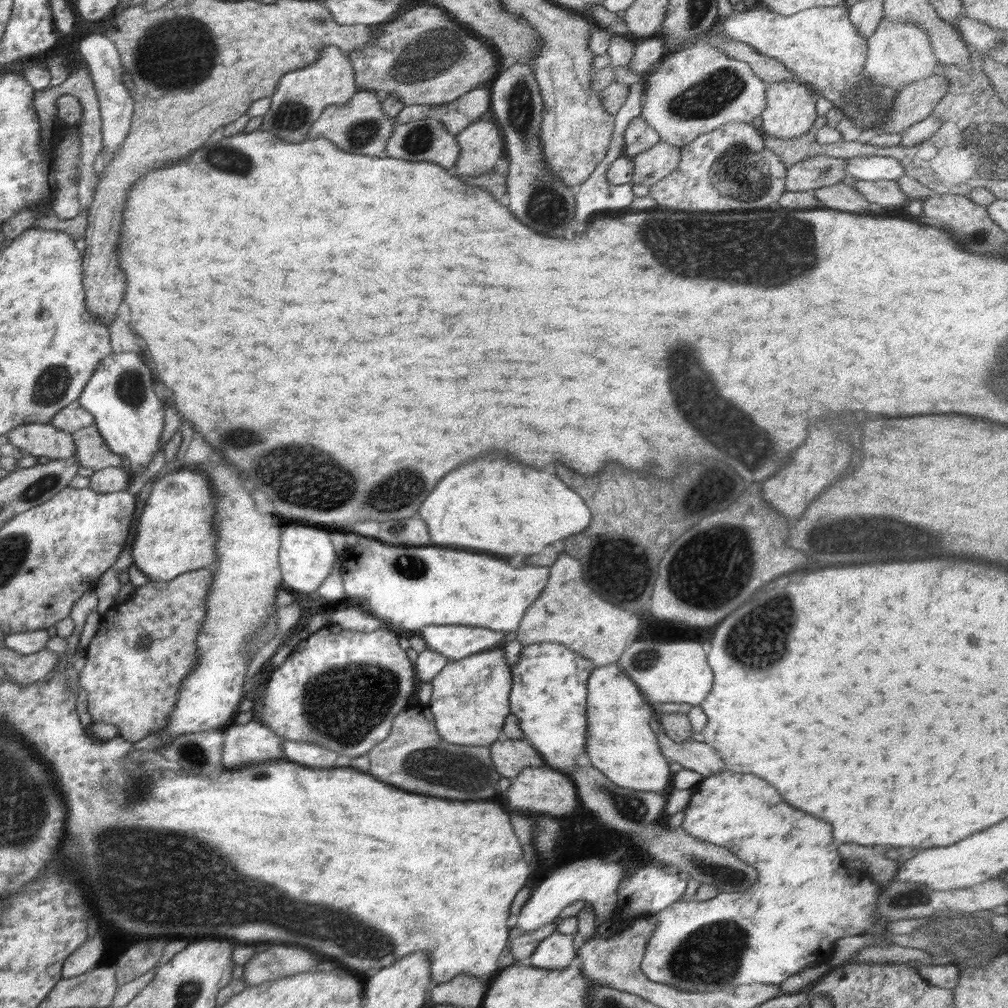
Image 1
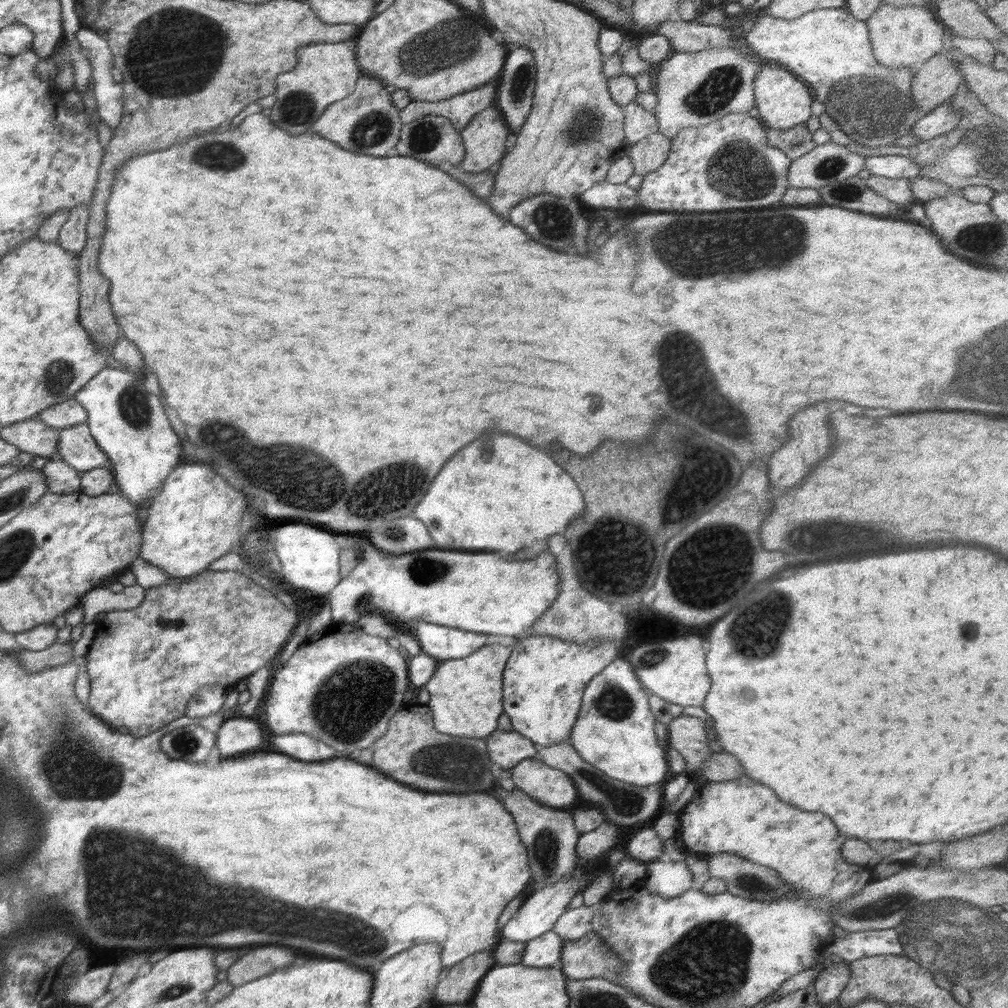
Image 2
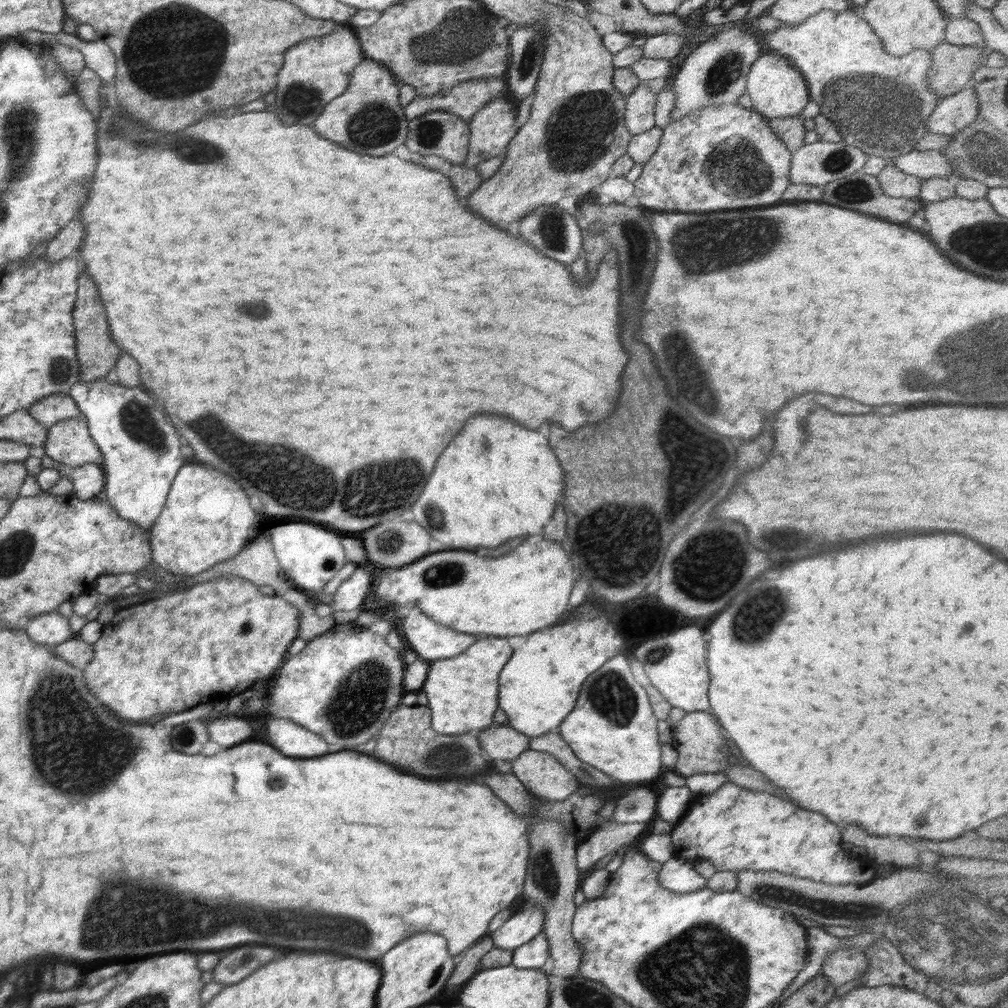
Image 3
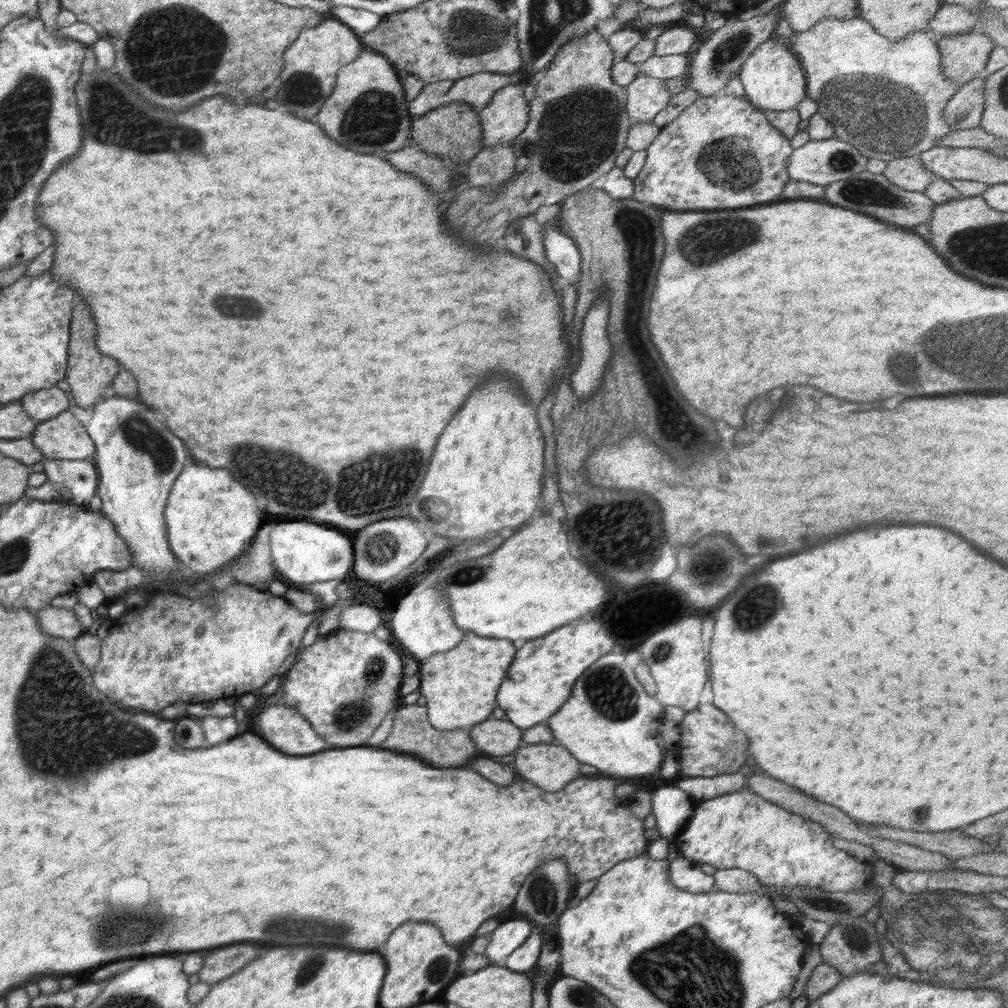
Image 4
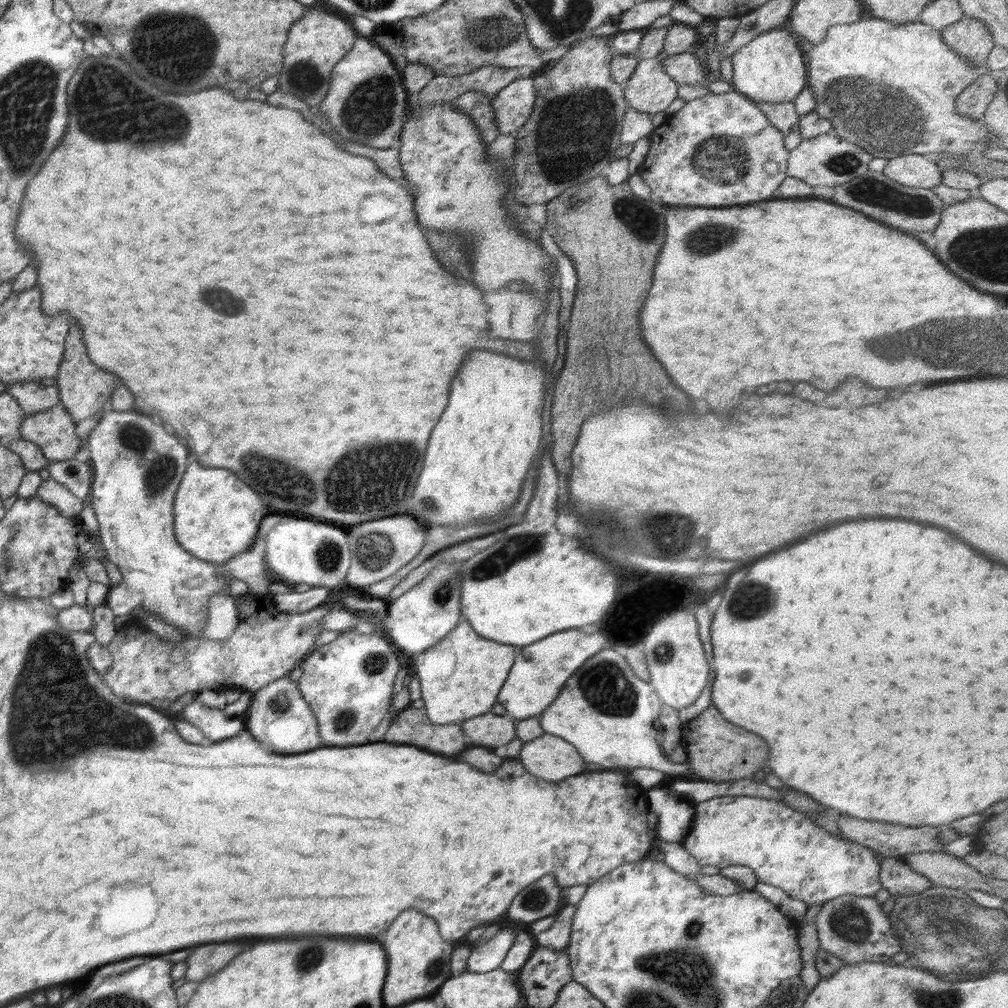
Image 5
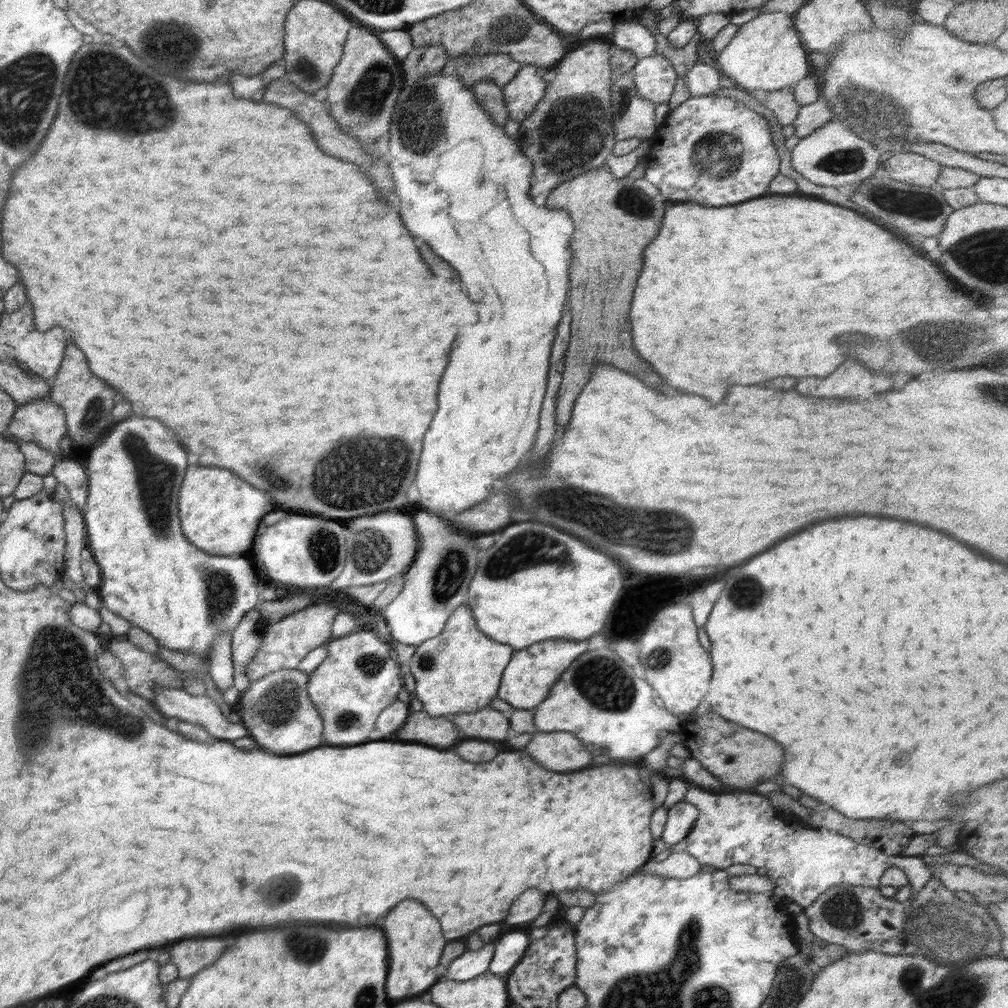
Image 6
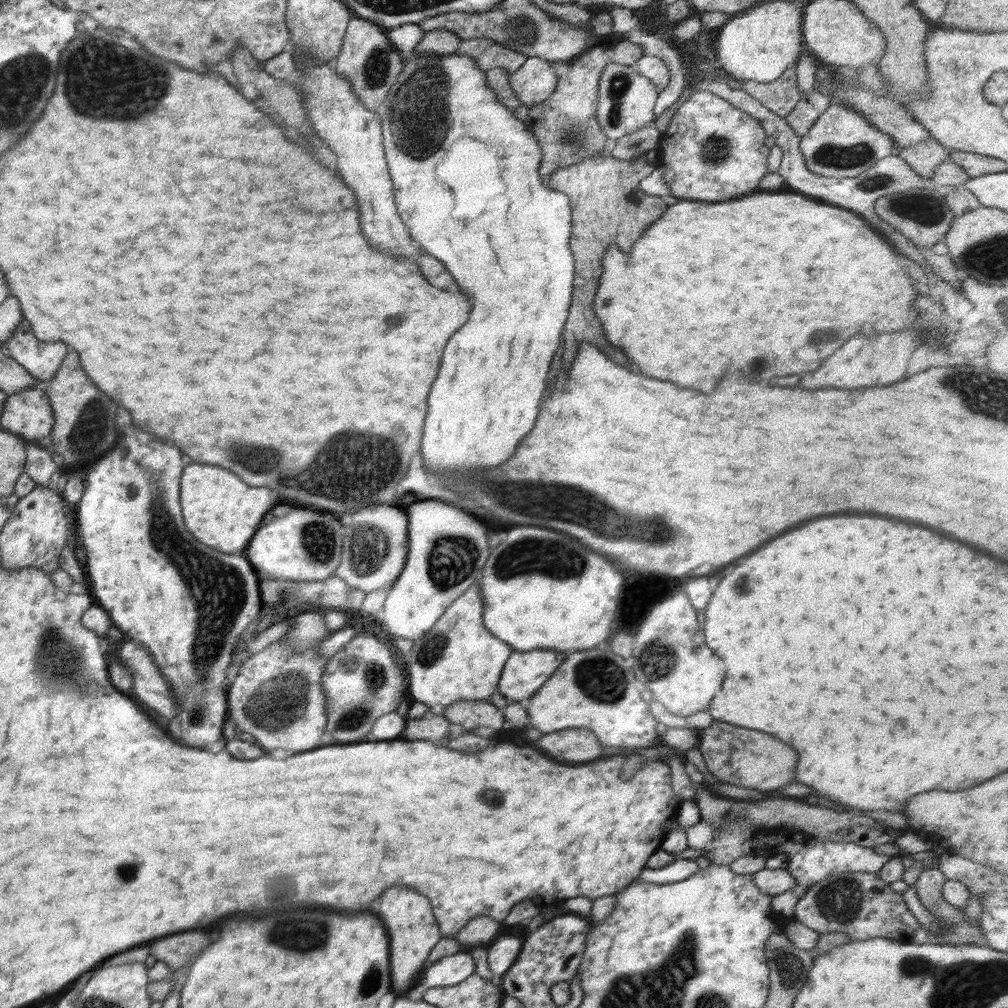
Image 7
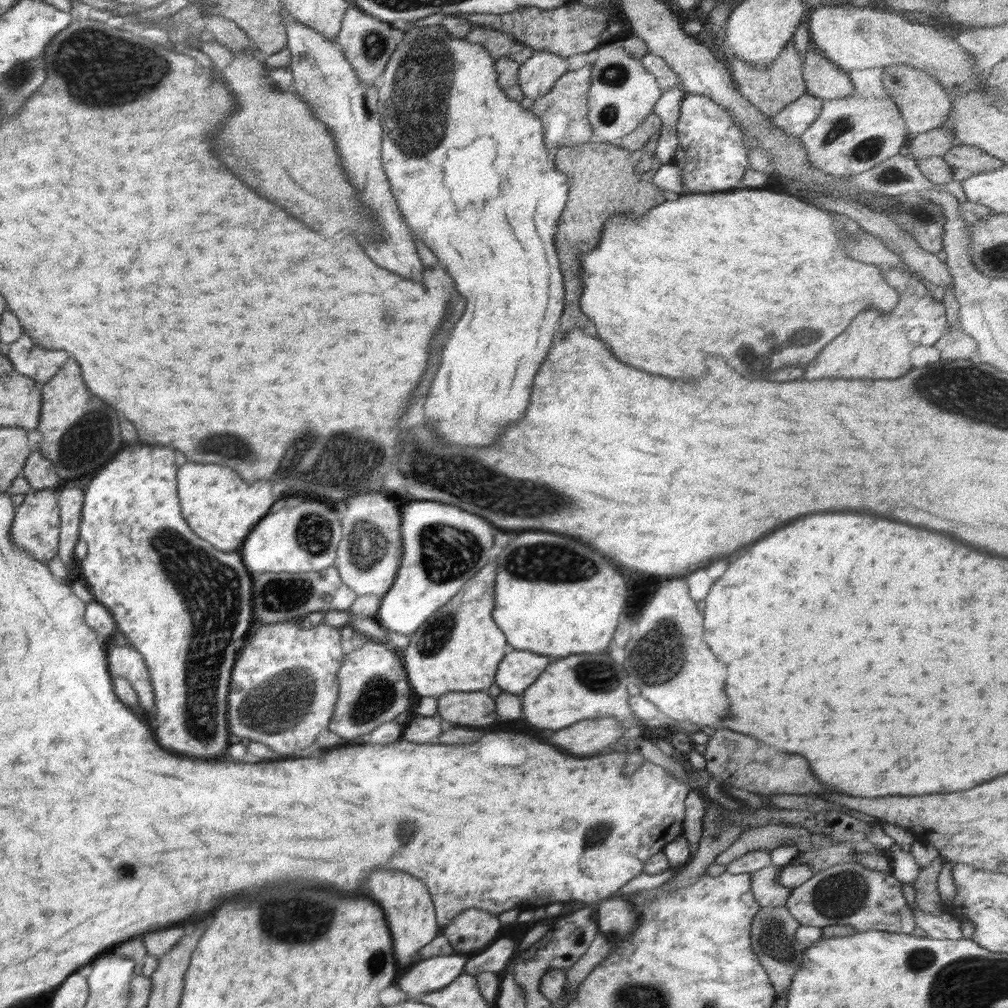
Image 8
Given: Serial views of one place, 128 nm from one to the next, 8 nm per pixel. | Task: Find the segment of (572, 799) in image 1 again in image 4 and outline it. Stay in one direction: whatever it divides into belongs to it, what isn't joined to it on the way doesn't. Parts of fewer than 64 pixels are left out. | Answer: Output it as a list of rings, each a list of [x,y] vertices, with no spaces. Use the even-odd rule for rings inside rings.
[[[557,743],[521,746],[514,755],[512,763],[518,776],[546,792],[558,792],[582,776],[579,760]]]

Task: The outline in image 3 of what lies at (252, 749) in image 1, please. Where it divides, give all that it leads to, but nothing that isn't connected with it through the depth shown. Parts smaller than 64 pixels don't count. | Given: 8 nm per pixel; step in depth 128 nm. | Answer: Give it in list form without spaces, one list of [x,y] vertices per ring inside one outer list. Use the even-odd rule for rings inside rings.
[[[233,715],[216,718],[206,723],[206,728],[209,740],[218,743],[224,749],[238,746],[254,736],[250,723]]]

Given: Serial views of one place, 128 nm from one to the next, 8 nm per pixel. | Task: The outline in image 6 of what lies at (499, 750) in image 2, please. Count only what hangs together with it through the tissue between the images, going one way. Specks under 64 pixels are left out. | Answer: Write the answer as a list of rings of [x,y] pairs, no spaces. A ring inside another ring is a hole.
[[[491,706],[476,712],[454,714],[452,722],[462,732],[463,737],[481,739],[482,741],[496,740],[506,742],[508,728],[511,727],[508,715]]]

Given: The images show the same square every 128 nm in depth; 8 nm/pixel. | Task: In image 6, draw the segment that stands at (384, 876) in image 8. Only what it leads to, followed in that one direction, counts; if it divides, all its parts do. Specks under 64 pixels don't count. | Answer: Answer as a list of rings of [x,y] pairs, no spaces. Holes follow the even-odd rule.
[[[416,900],[400,902],[398,908],[386,916],[382,926],[384,926],[382,930],[387,939],[389,951],[389,968],[386,978],[386,995],[389,1002],[416,996],[440,982],[441,976],[434,972],[440,964],[440,954],[447,940],[442,934],[438,920],[420,902]]]

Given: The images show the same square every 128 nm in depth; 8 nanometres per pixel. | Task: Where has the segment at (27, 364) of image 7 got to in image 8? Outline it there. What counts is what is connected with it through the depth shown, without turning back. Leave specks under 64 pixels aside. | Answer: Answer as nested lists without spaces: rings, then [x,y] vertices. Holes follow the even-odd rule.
[[[24,332],[18,337],[18,340],[11,345],[5,346],[5,352],[12,365],[14,365],[16,373],[28,376],[28,378],[32,378],[37,383],[43,384],[54,378],[58,374],[60,367],[68,360],[68,352],[66,350],[45,349]]]

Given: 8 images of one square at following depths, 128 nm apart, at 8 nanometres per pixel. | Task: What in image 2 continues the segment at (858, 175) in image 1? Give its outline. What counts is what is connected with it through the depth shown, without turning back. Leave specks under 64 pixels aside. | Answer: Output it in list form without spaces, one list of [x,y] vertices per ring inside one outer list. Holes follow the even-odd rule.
[[[897,155],[867,158],[864,161],[864,170],[868,170],[871,177],[886,176],[888,178],[911,179],[920,176],[918,162]]]

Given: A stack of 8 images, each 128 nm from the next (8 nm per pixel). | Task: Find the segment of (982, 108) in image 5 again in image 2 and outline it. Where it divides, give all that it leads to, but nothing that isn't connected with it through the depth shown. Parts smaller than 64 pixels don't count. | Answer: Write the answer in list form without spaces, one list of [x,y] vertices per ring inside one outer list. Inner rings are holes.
[[[945,101],[938,108],[920,117],[920,120],[914,123],[911,134],[919,142],[936,138],[952,131],[960,123],[960,115],[962,114],[954,110],[954,106],[950,106],[949,101]]]

